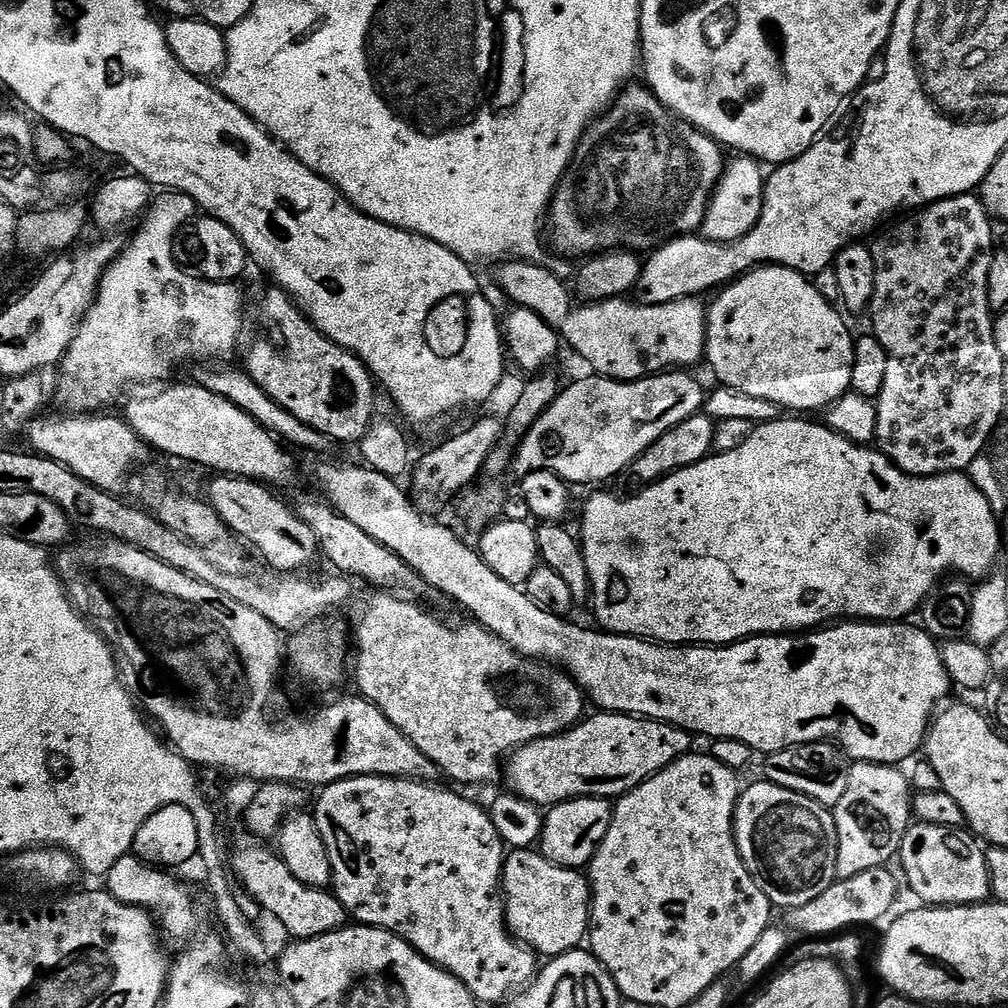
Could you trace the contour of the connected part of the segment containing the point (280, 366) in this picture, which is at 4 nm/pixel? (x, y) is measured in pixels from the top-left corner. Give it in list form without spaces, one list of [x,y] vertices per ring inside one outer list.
[[[256,288],[252,296],[256,301],[253,304],[251,301],[246,308],[246,332],[247,335],[248,332],[252,335],[248,340],[248,375],[254,378],[254,382],[258,382],[258,386],[262,386],[262,390],[266,390],[266,394],[270,394],[270,398],[274,398],[274,402],[278,402],[278,406],[290,410],[290,414],[306,422],[306,426],[314,426],[314,430],[326,434],[329,441],[359,442],[377,415],[378,388],[368,367],[353,352],[346,351],[342,346],[330,342],[330,338],[323,336],[281,288]]]

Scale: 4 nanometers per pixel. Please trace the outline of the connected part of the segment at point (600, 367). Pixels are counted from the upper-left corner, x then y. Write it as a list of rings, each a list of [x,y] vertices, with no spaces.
[[[510,260],[499,265],[500,268],[496,272],[496,280],[500,283],[500,288],[505,292],[506,295],[512,299],[511,303],[513,305],[525,308],[526,310],[534,310],[534,314],[538,314],[538,318],[542,318],[547,322],[552,329],[554,329],[559,335],[561,341],[565,345],[568,344],[589,364],[591,371],[598,376],[609,376],[612,380],[640,380],[643,376],[651,376],[657,372],[663,372],[665,370],[688,370],[693,366],[691,364],[696,364],[705,359],[706,356],[706,308],[705,305],[700,302],[689,302],[688,300],[675,300],[669,304],[642,304],[639,302],[633,302],[631,304],[631,299],[628,298],[607,298],[608,300],[603,300],[603,298],[597,299],[595,302],[584,302],[579,306],[581,308],[572,308],[572,300],[574,301],[573,293],[551,272],[548,268],[543,268],[543,263],[540,262],[529,262],[526,260]]]

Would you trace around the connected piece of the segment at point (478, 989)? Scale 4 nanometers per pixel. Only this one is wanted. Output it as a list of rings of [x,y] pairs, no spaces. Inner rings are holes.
[[[351,776],[348,780],[339,780],[327,785],[316,800],[314,819],[322,834],[322,842],[330,854],[334,891],[338,902],[347,910],[349,917],[357,924],[366,924],[369,928],[384,928],[400,936],[415,952],[421,952],[430,963],[445,968],[454,978],[458,978],[470,990],[470,994],[481,1005],[503,1005],[521,986],[527,986],[538,975],[537,953],[520,943],[504,923],[504,901],[502,899],[502,881],[504,878],[504,858],[506,841],[494,830],[494,822],[487,811],[484,812],[472,800],[451,792],[448,788],[436,788],[435,783],[419,780],[398,780],[390,776]]]

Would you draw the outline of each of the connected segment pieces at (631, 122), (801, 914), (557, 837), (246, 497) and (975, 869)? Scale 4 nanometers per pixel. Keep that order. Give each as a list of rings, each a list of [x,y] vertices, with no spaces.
[[[641,86],[641,88],[634,89],[633,92],[627,91],[621,91],[611,107],[589,124],[576,149],[575,157],[568,171],[564,173],[564,177],[560,179],[560,184],[556,187],[556,194],[552,198],[550,211],[546,217],[547,223],[549,225],[552,223],[552,244],[558,251],[565,252],[568,256],[574,255],[575,252],[596,254],[601,250],[635,250],[637,253],[644,254],[649,250],[659,248],[665,240],[675,237],[677,234],[695,233],[704,223],[708,201],[711,200],[712,193],[716,190],[716,184],[720,181],[721,174],[724,173],[726,152],[712,137],[705,132],[698,131],[691,124],[685,124],[679,118],[674,119],[662,101],[651,95],[647,87]]]
[[[891,867],[862,870],[862,874],[854,874],[854,878],[837,879],[814,902],[806,902],[806,906],[787,909],[787,927],[793,933],[801,932],[804,938],[827,938],[845,930],[863,929],[863,924],[876,924],[896,904],[896,880],[892,877]]]
[[[599,796],[563,800],[560,804],[551,805],[544,816],[544,829],[538,841],[540,855],[563,868],[587,869],[596,857],[602,838],[606,838],[606,830],[610,830],[613,807],[611,799]]]
[[[216,474],[208,484],[206,499],[212,509],[220,515],[220,521],[233,533],[236,532],[248,544],[260,551],[263,563],[269,569],[289,574],[299,573],[312,559],[318,556],[314,534],[297,513],[287,508],[269,485],[250,480],[247,476],[226,476]]]
[[[913,823],[909,827],[908,833],[902,838],[898,860],[899,863],[904,863],[904,876],[908,879],[913,894],[920,899],[917,901],[923,902],[925,905],[983,904],[989,899],[992,887],[988,877],[988,857],[985,849],[978,843],[977,837],[967,831],[943,828],[933,824]]]

